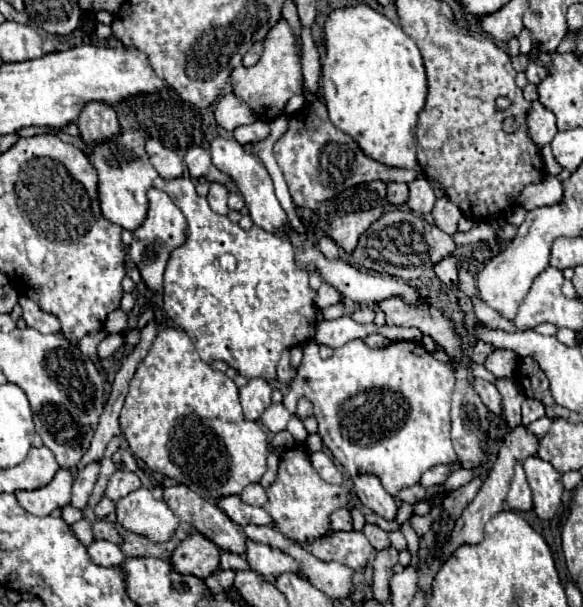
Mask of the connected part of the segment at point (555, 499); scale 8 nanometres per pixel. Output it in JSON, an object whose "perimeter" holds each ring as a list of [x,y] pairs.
{"perimeter":[[[528,457],[524,461],[524,471],[528,477],[528,485],[532,489],[536,515],[544,521],[552,519],[562,503],[564,493],[560,473],[550,463],[538,457]]]}

